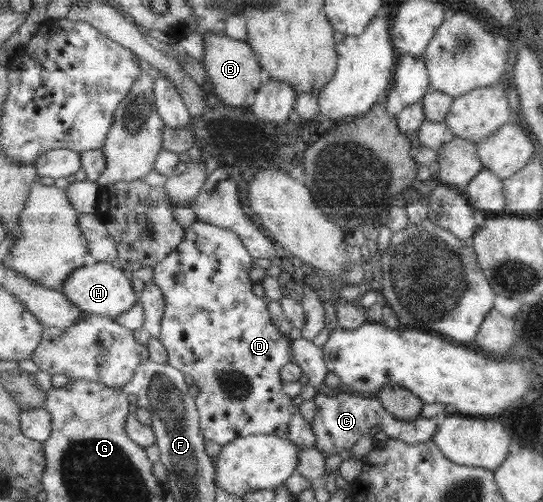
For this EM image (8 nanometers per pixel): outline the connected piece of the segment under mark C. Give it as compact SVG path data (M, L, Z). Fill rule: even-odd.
M343 388L333 395L316 394L313 400L320 409L312 421L317 434L316 448L322 451L325 457L332 453L340 454L343 449L351 449L363 435L368 435L371 429L381 429L389 438L402 439L415 445L432 440L440 425L437 417L425 419L419 416L411 422L399 420L386 410L378 397L361 397L361 393L352 393Z

